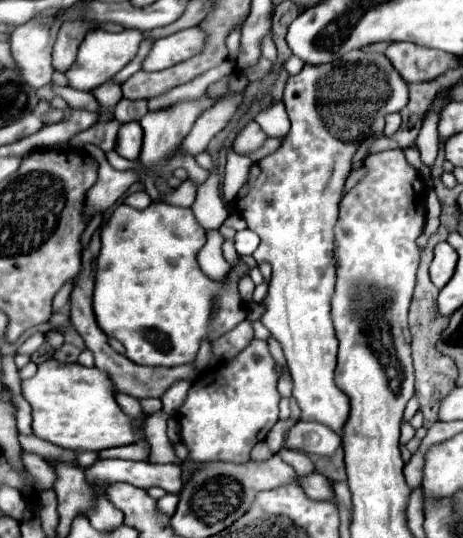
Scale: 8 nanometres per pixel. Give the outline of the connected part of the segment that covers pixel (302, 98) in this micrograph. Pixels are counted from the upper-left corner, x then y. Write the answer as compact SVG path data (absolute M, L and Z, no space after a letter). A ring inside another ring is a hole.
M360 49L360 51L350 51L348 55L344 55L340 61L346 61L346 63L324 63L324 65L304 65L302 71L298 75L290 75L288 81L286 81L286 87L284 87L284 105L286 105L286 111L288 111L288 117L290 117L290 131L286 137L282 137L282 145L268 157L264 157L260 163L254 163L248 171L248 181L240 187L238 195L236 195L236 209L240 215L244 215L246 223L248 223L248 229L258 233L262 243L258 245L258 249L252 253L252 257L256 261L268 261L272 265L272 279L270 279L270 289L268 289L268 295L264 299L266 303L266 313L262 315L262 323L264 327L280 341L282 345L282 351L284 351L284 357L288 361L288 369L292 373L292 395L296 397L300 409L302 409L302 421L318 421L318 423L324 423L328 425L330 429L334 429L336 433L342 431L342 425L346 423L348 419L348 411L350 411L350 399L336 387L334 383L334 367L336 367L336 349L338 349L338 339L334 335L334 325L332 325L332 319L330 319L330 297L334 293L334 283L336 283L336 267L334 267L334 225L338 221L338 213L340 213L340 201L344 197L344 183L346 183L346 177L350 175L352 171L352 157L354 153L358 151L358 147L384 131L384 117L390 115L390 113L398 113L404 109L404 103L408 103L408 87L404 87L404 79L398 75L398 71L392 67L392 63L388 61L388 57L384 53L376 53L376 51L368 51L368 49ZM320 81L324 81L324 111L320 111L320 101L318 101L318 87L320 87Z

